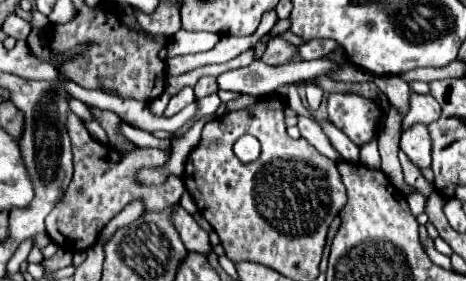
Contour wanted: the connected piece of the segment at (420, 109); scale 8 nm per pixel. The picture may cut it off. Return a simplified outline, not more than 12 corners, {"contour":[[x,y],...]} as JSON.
{"contour":[[412,92],[402,132],[412,124],[432,124],[440,104],[432,96]]}

